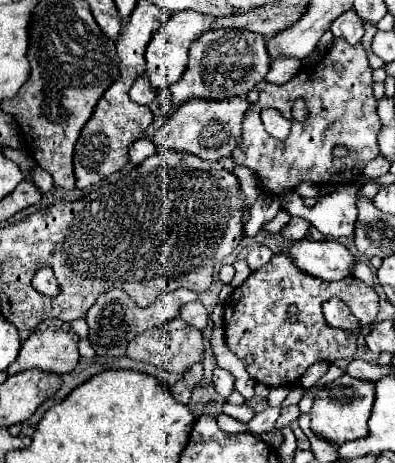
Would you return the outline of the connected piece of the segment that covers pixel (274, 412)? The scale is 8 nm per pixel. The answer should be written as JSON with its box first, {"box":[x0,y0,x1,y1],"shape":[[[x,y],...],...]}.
{"box":[249,406,281,434],"shape":[[[281,406],[268,407],[267,410],[255,414],[255,418],[249,422],[249,432],[251,434],[265,434],[275,430],[275,422],[281,414]]]}

